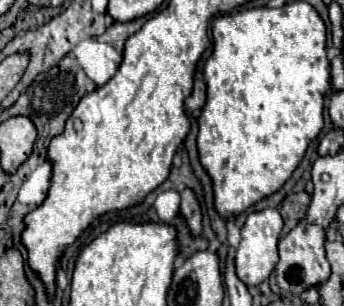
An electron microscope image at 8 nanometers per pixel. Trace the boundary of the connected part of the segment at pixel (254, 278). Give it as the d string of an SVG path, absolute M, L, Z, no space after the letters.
M263 209L263 211L253 211L251 215L247 215L247 221L241 229L241 237L243 241L237 247L235 253L235 269L237 269L237 277L245 283L245 285L259 285L261 281L269 279L271 271L275 269L279 255L277 255L277 241L279 241L279 233L283 229L283 219L279 215L277 209Z

